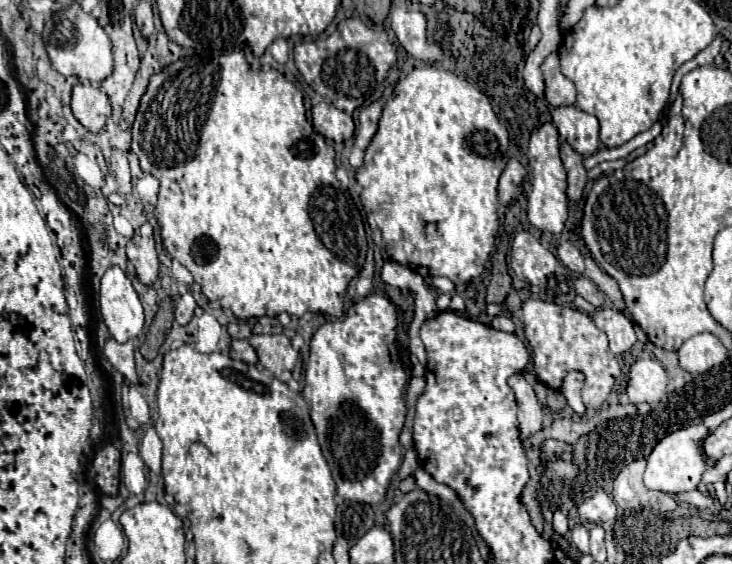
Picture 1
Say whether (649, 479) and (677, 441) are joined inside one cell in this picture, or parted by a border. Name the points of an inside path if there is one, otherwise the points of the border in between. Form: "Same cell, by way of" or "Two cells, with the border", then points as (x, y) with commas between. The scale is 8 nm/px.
Same cell, by way of (651, 479)

